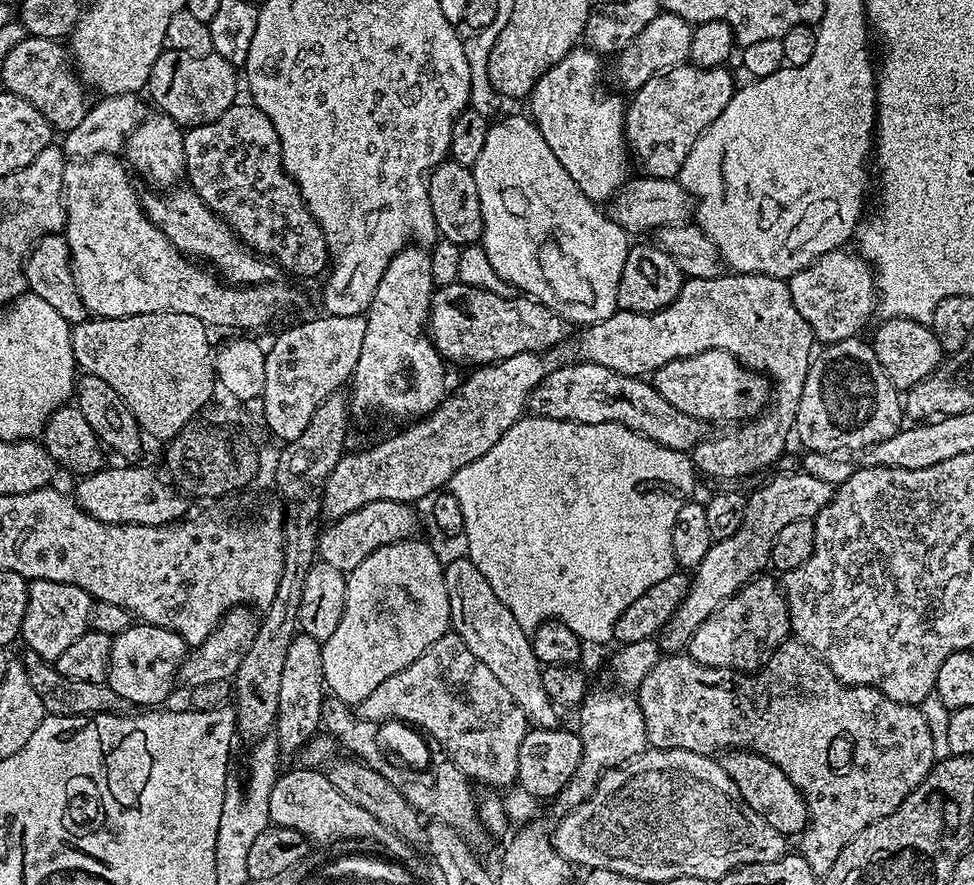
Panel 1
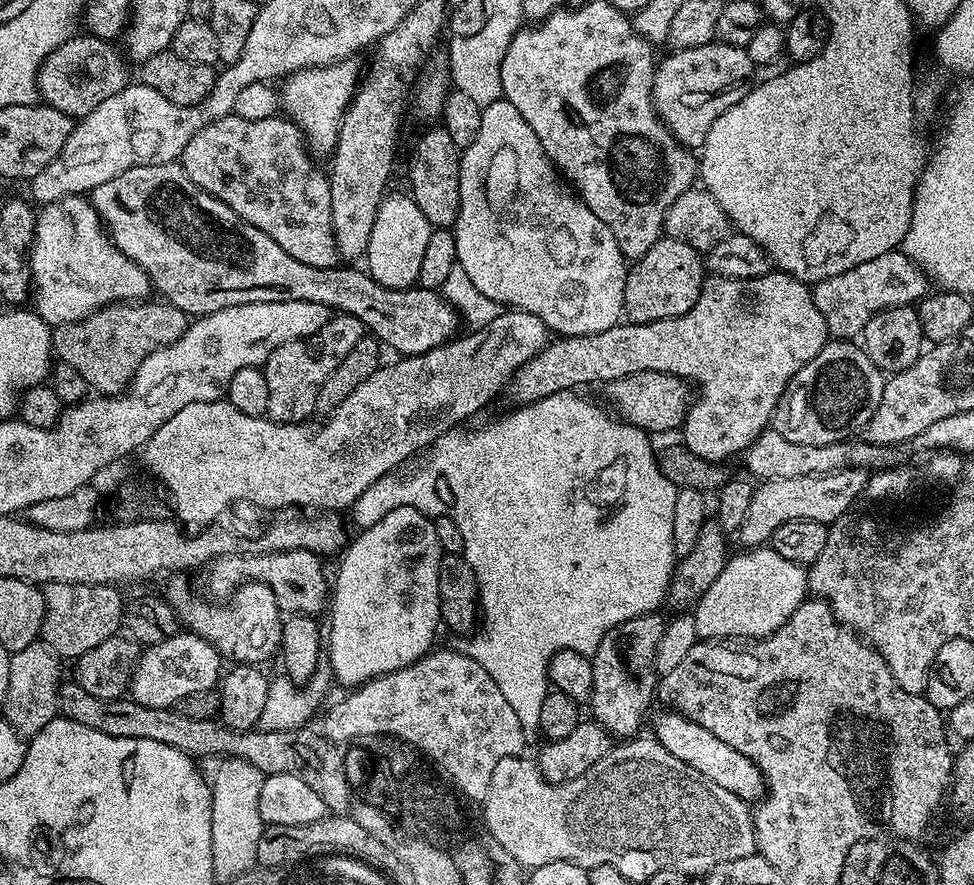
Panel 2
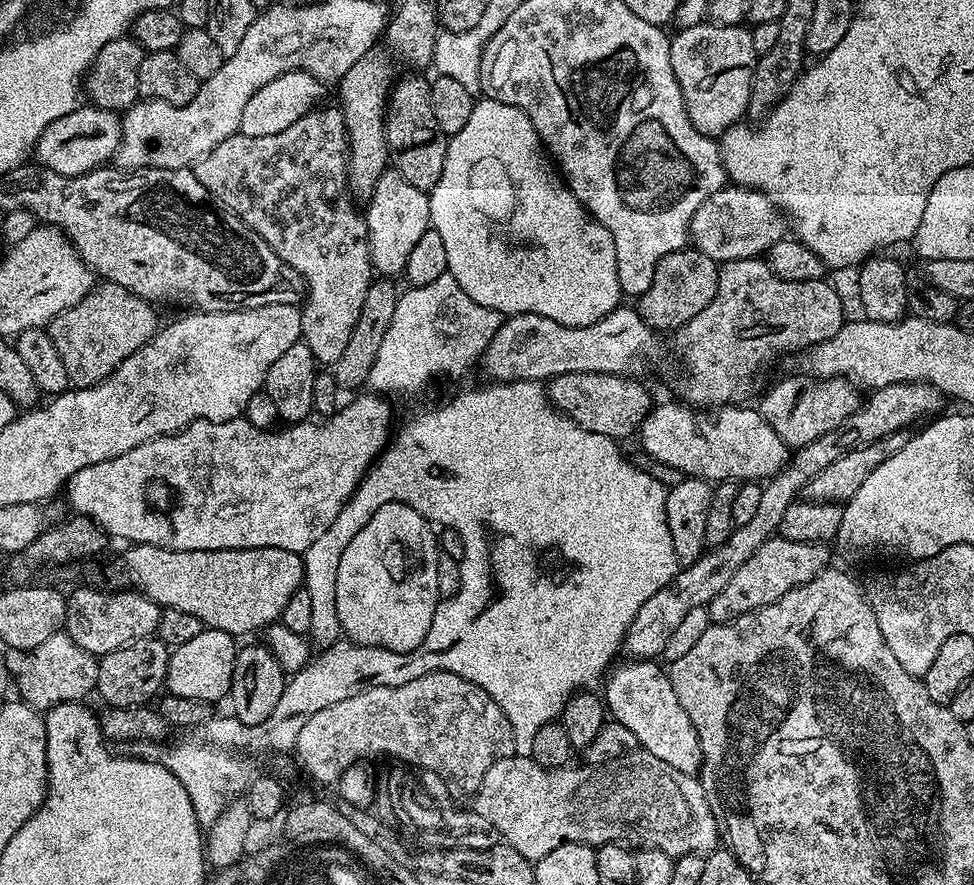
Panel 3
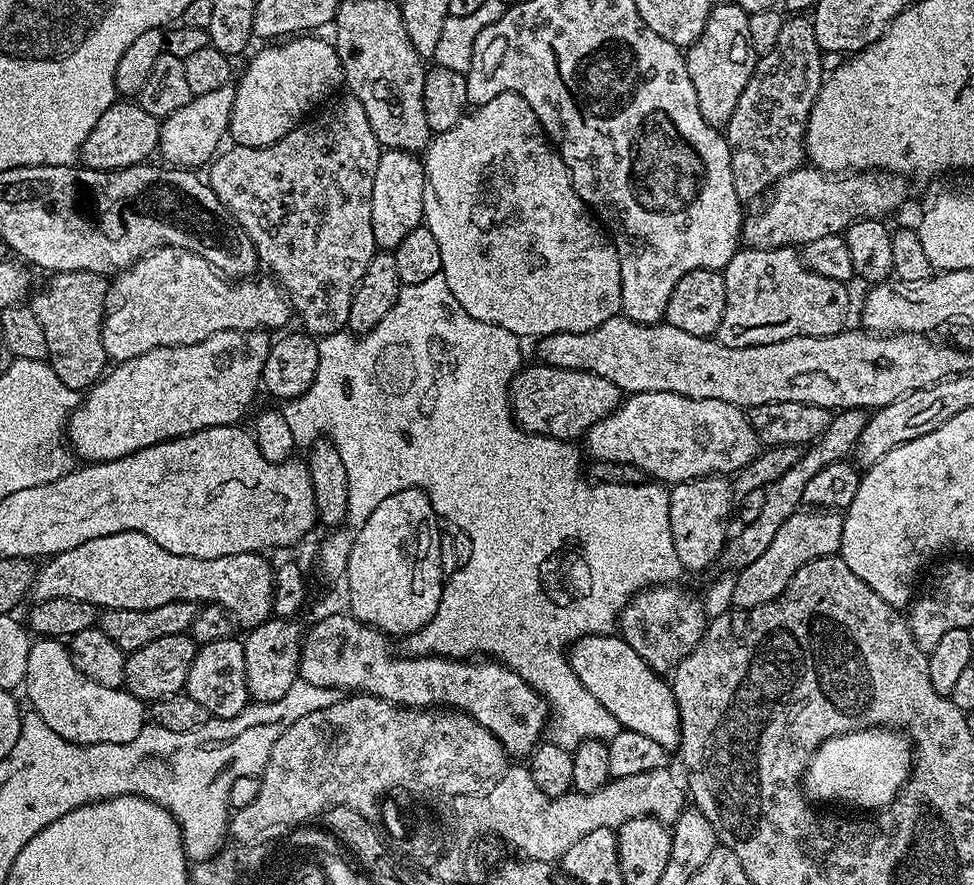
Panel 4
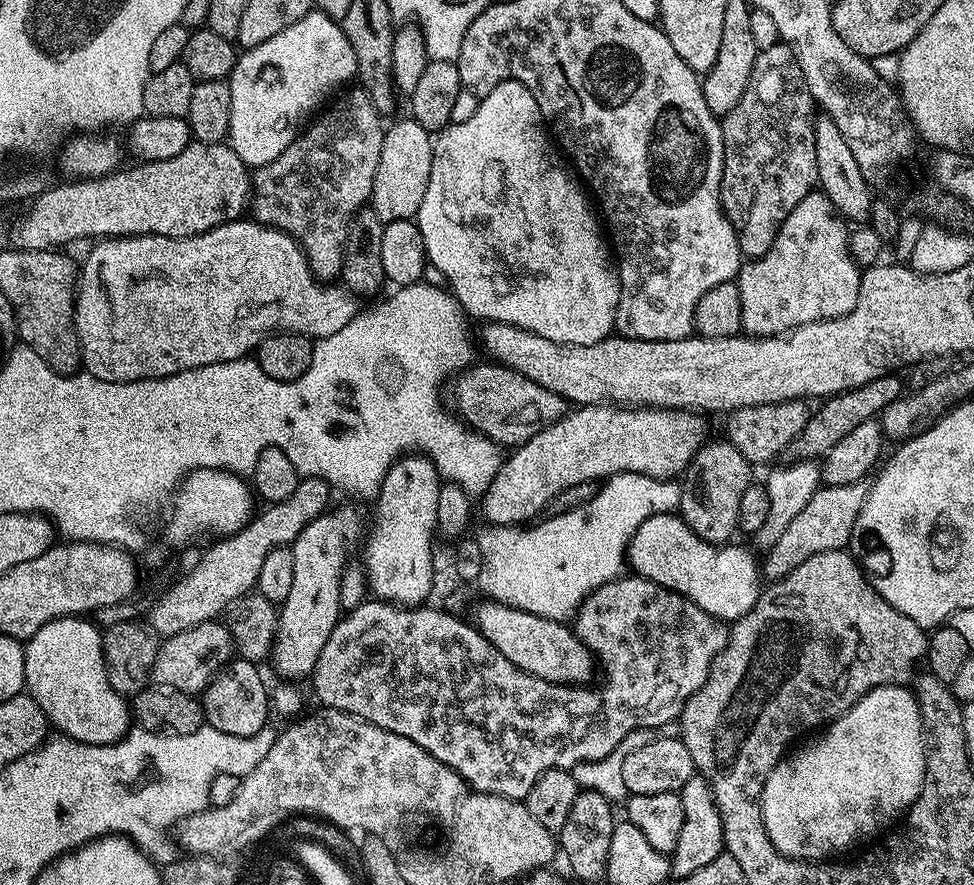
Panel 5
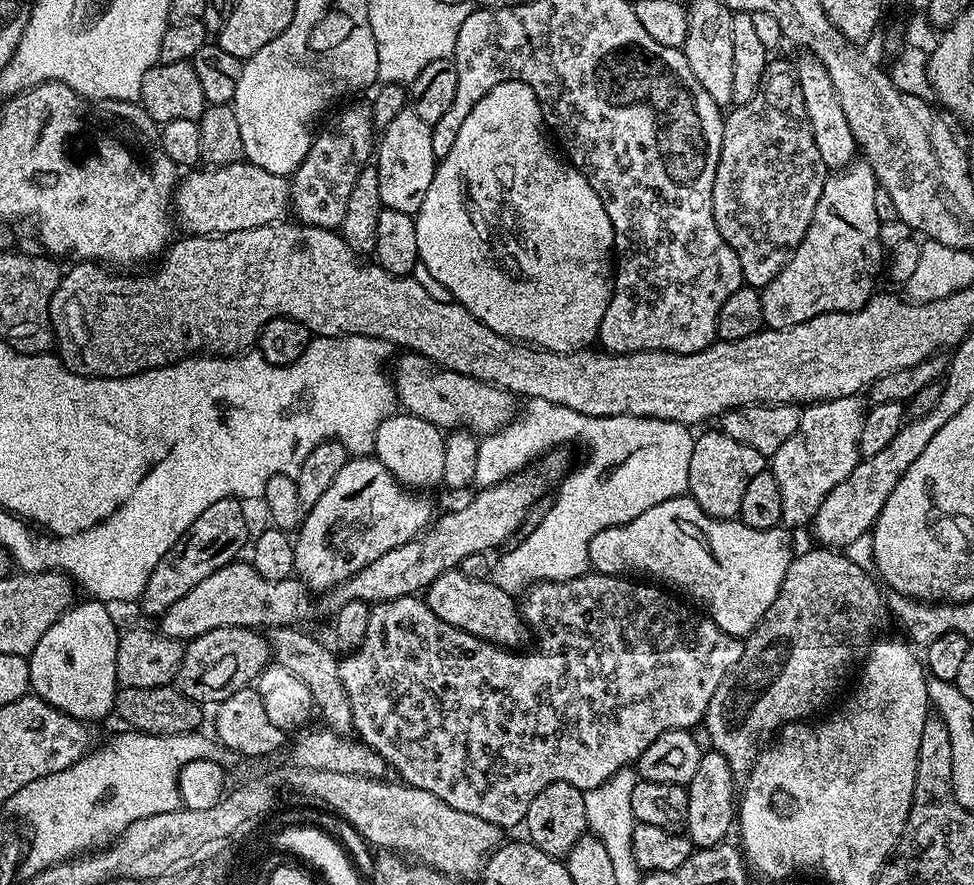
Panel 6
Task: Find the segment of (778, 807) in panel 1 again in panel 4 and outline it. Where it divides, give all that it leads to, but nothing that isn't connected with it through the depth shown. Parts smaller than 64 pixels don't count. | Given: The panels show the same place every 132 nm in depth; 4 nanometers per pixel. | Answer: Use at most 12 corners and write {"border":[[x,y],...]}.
{"border":[[619,634],[570,649],[621,729],[680,747],[671,683]]}

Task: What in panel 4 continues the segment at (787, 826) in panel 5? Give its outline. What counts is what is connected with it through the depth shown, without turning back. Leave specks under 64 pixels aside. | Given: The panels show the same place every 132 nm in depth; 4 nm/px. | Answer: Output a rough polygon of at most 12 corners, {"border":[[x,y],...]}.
{"border":[[881,726],[818,746],[813,801],[879,810],[908,781],[913,745]]}

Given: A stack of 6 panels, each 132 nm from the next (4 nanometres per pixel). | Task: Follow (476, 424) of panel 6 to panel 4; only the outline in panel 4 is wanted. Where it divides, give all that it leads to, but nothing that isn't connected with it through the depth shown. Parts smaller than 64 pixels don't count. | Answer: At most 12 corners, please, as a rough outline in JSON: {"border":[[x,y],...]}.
{"border":[[532,362],[508,387],[525,432],[575,441],[620,404],[614,382]]}

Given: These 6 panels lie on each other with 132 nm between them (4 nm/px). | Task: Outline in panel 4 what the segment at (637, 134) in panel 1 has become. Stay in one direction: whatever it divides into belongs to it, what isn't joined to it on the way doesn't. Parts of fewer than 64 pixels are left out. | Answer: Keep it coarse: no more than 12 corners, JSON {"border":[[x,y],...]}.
{"border":[[717,3],[686,49],[698,110],[723,129],[758,57],[749,15]]}

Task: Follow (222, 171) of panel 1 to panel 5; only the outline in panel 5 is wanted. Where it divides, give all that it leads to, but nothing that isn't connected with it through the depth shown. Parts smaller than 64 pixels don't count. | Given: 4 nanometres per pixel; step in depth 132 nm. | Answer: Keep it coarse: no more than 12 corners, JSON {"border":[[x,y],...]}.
{"border":[[350,93],[251,173],[250,216],[344,271],[385,129]]}

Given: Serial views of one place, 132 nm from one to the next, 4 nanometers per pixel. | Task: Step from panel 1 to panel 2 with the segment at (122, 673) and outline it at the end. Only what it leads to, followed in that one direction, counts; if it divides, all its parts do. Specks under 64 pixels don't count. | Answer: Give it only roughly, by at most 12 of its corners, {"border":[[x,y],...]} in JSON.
{"border":[[181,630],[147,645],[131,699],[175,709],[221,683],[219,650]]}

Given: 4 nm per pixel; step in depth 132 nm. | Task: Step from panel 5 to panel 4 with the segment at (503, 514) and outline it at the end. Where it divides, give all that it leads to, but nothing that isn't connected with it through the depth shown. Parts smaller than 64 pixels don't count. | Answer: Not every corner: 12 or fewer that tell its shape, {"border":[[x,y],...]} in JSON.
{"border":[[634,392],[588,452],[671,486],[762,451],[745,409]]}

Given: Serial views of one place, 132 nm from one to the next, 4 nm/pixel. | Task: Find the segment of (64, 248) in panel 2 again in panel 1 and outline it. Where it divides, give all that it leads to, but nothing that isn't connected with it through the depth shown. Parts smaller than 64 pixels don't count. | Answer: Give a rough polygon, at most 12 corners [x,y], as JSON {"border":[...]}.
{"border":[[112,154],[62,174],[62,235],[93,317],[260,328],[299,302],[233,286],[148,220]]}

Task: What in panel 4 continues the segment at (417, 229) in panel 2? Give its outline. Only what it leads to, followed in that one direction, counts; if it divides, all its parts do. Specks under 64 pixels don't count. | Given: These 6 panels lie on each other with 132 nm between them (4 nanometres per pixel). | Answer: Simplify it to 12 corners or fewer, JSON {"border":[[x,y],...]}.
{"border":[[381,151],[370,218],[394,250],[424,219],[419,155]]}

